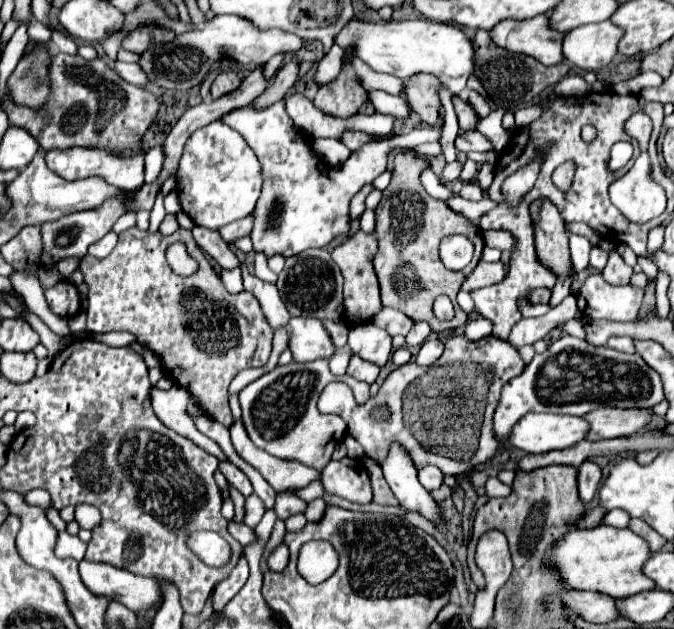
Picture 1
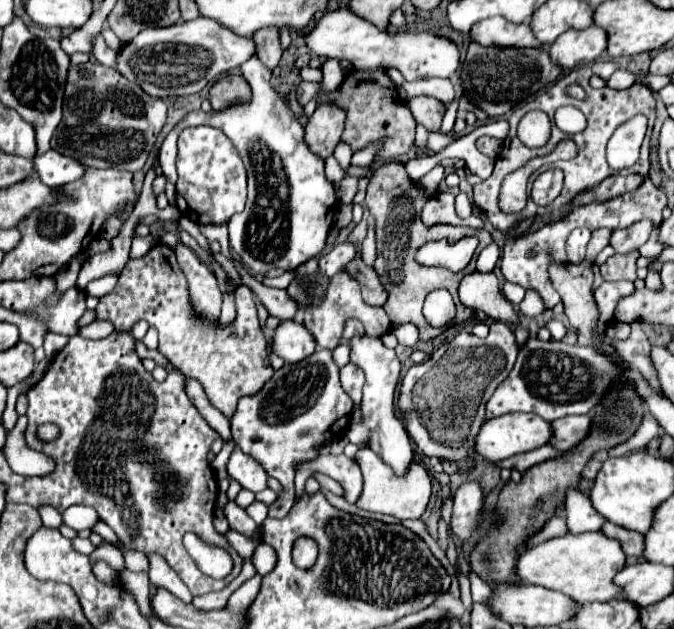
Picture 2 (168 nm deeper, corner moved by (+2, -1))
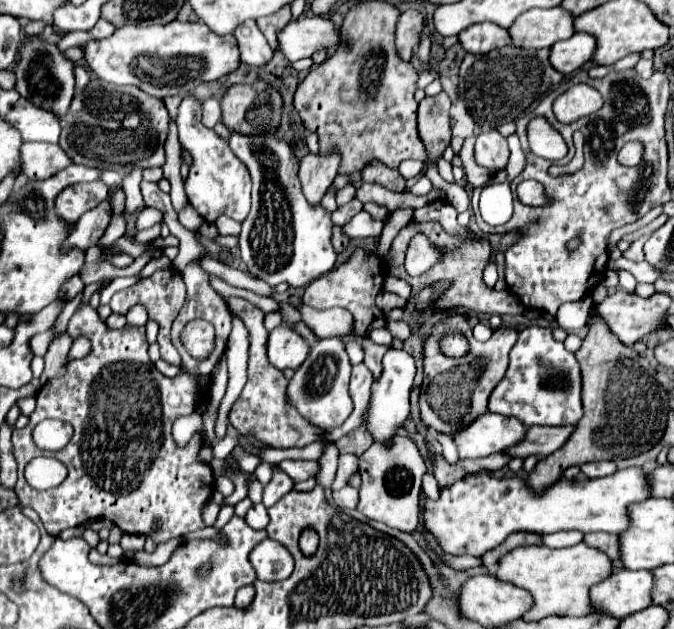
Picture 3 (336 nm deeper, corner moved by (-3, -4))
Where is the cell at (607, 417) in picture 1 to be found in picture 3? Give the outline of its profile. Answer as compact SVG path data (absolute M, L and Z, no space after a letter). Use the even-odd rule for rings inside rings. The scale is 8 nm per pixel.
M529 426L527 428L527 436L523 436L523 440L519 444L513 444L507 452L507 456L515 458L527 458L531 454L539 454L539 456L549 456L551 452L555 452L557 448L563 446L563 442L567 442L569 434L573 432L573 426L559 426L559 428L549 428L549 426Z

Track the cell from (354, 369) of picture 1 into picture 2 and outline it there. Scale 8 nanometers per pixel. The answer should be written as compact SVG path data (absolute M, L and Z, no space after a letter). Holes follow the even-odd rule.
M348 363L346 367L340 369L340 381L342 381L344 391L352 397L354 405L358 405L362 399L362 389L364 389L364 381L366 381L362 369L358 369L358 365L354 365L354 363Z

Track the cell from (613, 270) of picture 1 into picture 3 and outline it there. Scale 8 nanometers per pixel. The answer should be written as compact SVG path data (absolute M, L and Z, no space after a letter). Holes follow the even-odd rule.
M641 236L639 240L635 240L635 242L631 244L629 250L623 252L623 256L629 258L629 260L635 260L635 262L641 262L641 260L643 260L643 244L645 244L645 240L643 240L643 236Z

